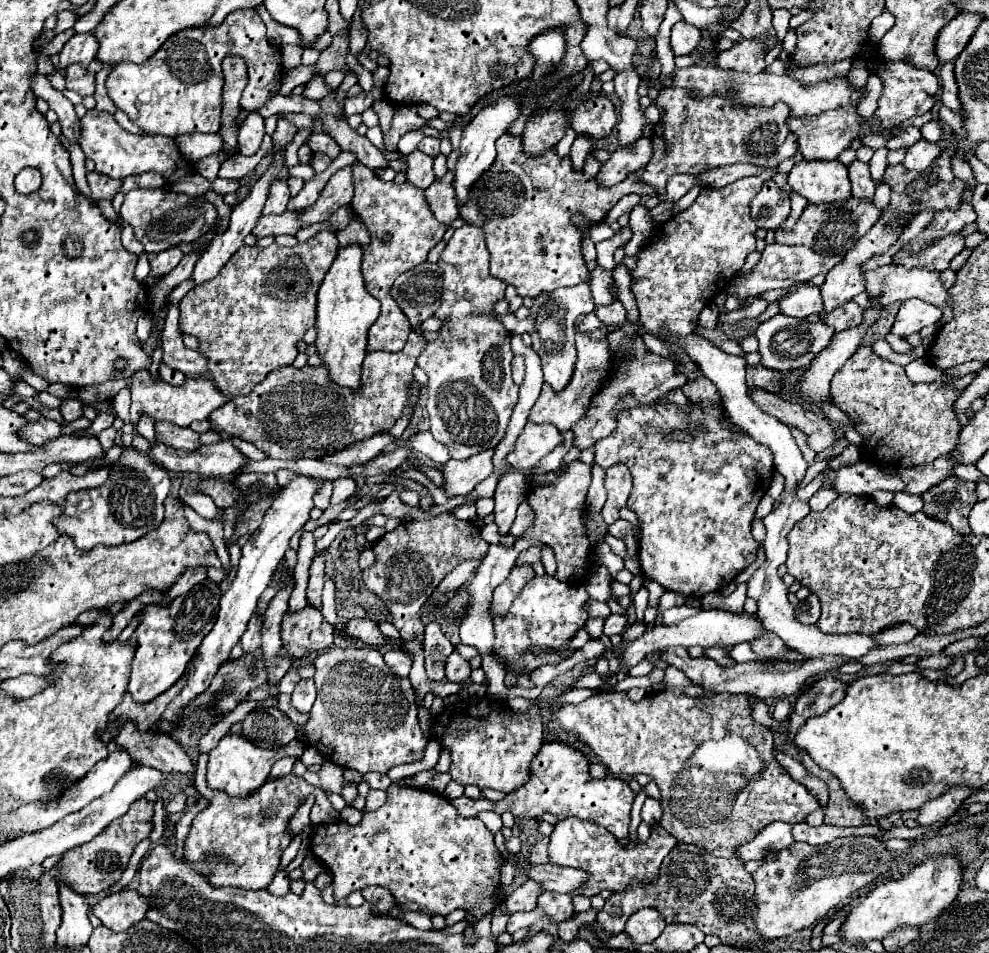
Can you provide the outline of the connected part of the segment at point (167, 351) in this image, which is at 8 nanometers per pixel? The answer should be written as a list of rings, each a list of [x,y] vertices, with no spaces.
[[[178,304],[168,306],[168,316],[164,320],[162,362],[174,370],[184,372],[188,378],[208,374],[208,360],[200,352],[188,350],[182,342],[178,328]]]

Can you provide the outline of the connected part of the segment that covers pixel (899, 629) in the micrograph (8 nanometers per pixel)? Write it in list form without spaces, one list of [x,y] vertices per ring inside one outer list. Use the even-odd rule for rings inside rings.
[[[900,624],[900,626],[892,626],[892,628],[886,628],[882,630],[880,634],[876,634],[874,638],[886,646],[886,644],[904,644],[908,640],[912,640],[914,636],[918,636],[920,632],[914,628],[914,626],[908,626],[908,624]]]

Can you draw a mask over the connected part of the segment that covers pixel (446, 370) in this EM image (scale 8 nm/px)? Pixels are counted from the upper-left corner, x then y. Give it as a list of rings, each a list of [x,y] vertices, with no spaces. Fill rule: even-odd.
[[[472,224],[454,230],[438,268],[444,278],[442,306],[436,318],[444,318],[438,340],[426,346],[416,364],[428,374],[428,416],[430,432],[448,446],[450,458],[464,460],[486,448],[496,448],[504,438],[512,410],[518,402],[518,386],[512,380],[510,334],[492,320],[494,302],[504,298],[506,284],[490,274],[484,232]]]

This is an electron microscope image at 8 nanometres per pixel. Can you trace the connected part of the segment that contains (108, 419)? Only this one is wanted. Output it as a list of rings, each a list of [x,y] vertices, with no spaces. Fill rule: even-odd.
[[[101,412],[97,415],[92,425],[82,434],[87,437],[97,437],[101,431],[112,426],[114,417],[109,412]]]

